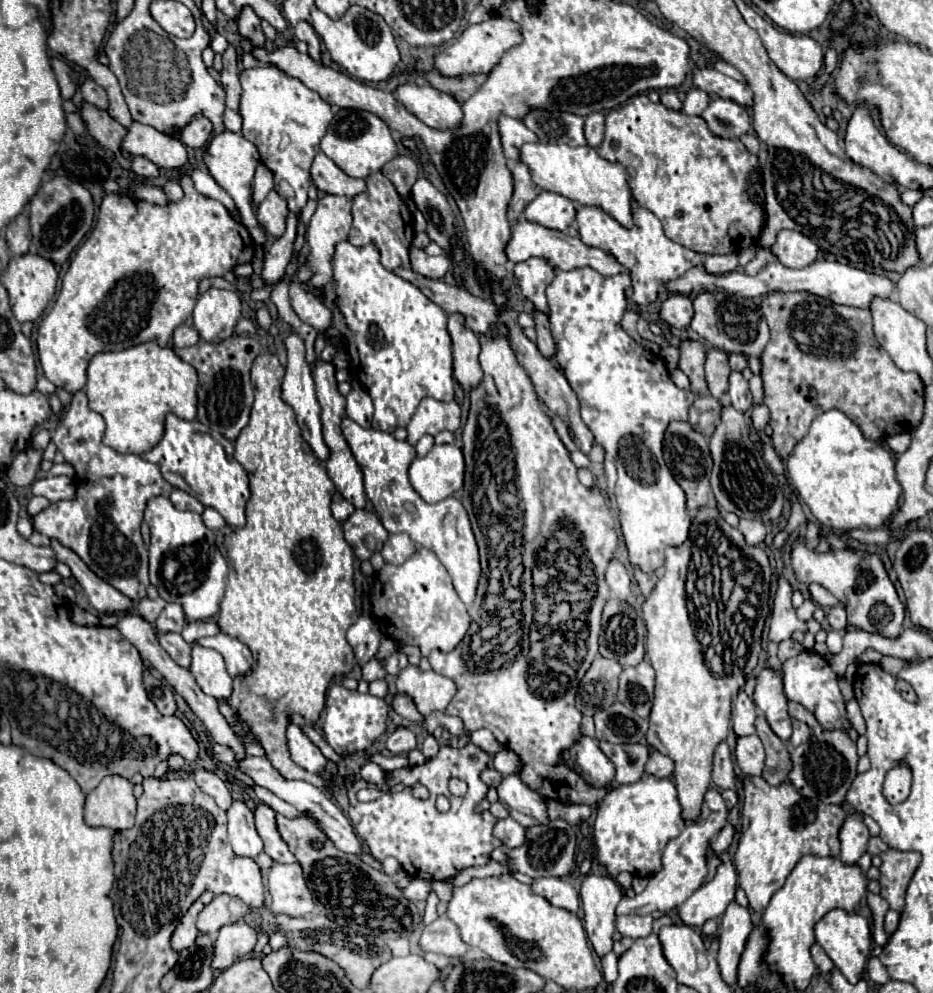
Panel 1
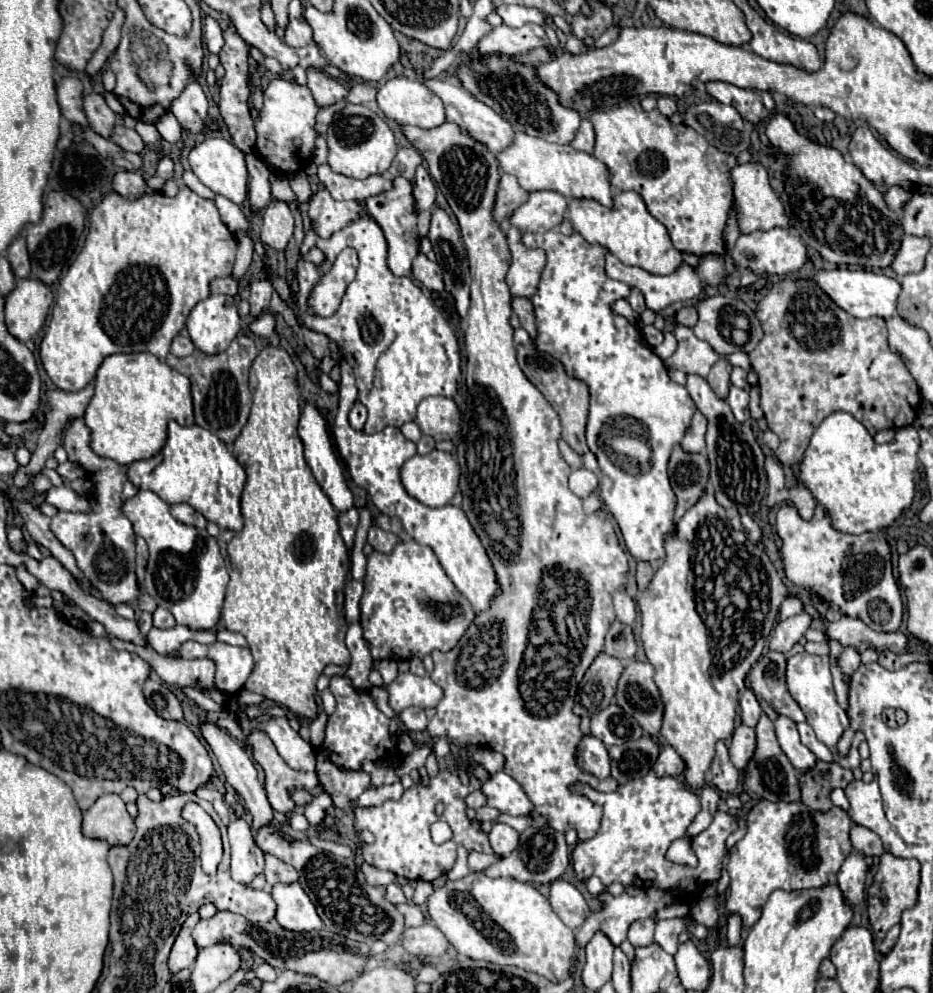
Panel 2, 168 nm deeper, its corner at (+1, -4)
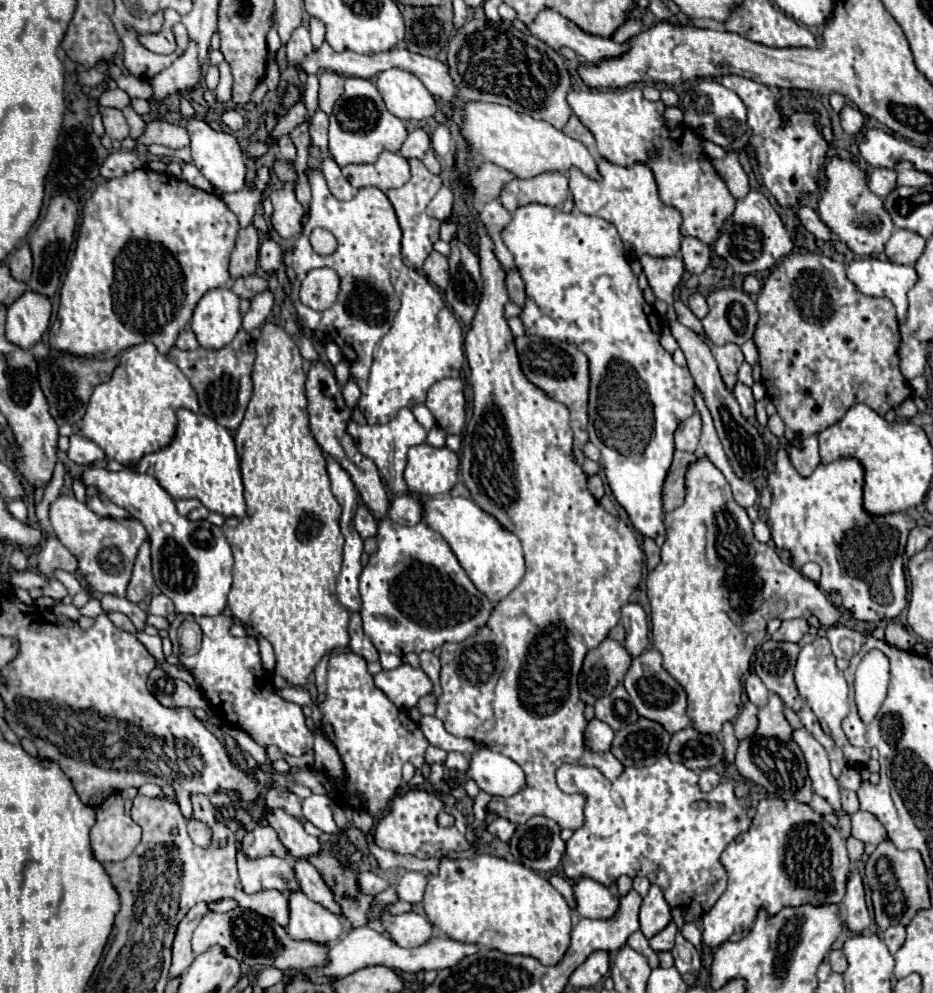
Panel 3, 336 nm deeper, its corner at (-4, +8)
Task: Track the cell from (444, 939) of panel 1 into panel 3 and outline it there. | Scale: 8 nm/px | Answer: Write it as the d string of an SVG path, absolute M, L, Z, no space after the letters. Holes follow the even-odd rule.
M407 912L407 914L385 914L383 926L387 928L389 936L403 948L415 948L431 940L433 936L433 924L427 920L425 914Z

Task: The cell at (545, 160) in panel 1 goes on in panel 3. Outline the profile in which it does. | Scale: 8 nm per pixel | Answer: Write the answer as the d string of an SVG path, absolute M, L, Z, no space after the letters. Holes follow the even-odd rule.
M467 102L467 118L461 122L461 130L477 154L497 166L507 168L517 178L533 178L543 172L567 172L571 166L575 166L587 178L599 180L597 160L585 144L579 144L579 140L563 134L543 120L533 120L531 116L519 114L507 106Z

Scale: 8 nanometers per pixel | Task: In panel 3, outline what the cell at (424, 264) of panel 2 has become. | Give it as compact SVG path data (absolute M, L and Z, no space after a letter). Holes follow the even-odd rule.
M431 252L423 264L423 272L427 274L427 278L437 284L441 290L447 288L449 282L449 274L447 274L447 258L441 256L439 252Z

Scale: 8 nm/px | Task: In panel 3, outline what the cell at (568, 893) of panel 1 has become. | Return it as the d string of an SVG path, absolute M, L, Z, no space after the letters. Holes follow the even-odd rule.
M579 878L573 884L577 914L583 918L611 918L617 910L617 896L591 878Z

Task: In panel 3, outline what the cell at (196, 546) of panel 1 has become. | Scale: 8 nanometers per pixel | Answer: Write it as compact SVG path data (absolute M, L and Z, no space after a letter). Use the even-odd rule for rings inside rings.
M91 468L83 472L85 486L93 484L113 504L125 508L139 520L151 540L151 560L155 586L173 600L175 614L217 616L225 610L227 594L231 588L233 554L219 526L207 520L187 520L179 516L169 492L149 474L135 474L133 470L109 472L105 468Z

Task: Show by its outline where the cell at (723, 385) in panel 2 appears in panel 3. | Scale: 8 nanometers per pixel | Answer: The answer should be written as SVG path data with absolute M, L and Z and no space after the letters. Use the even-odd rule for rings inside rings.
M711 344L711 352L719 364L721 378L727 386L727 390L733 390L737 382L737 370L743 364L743 352L737 344L725 344L725 346L715 346Z

